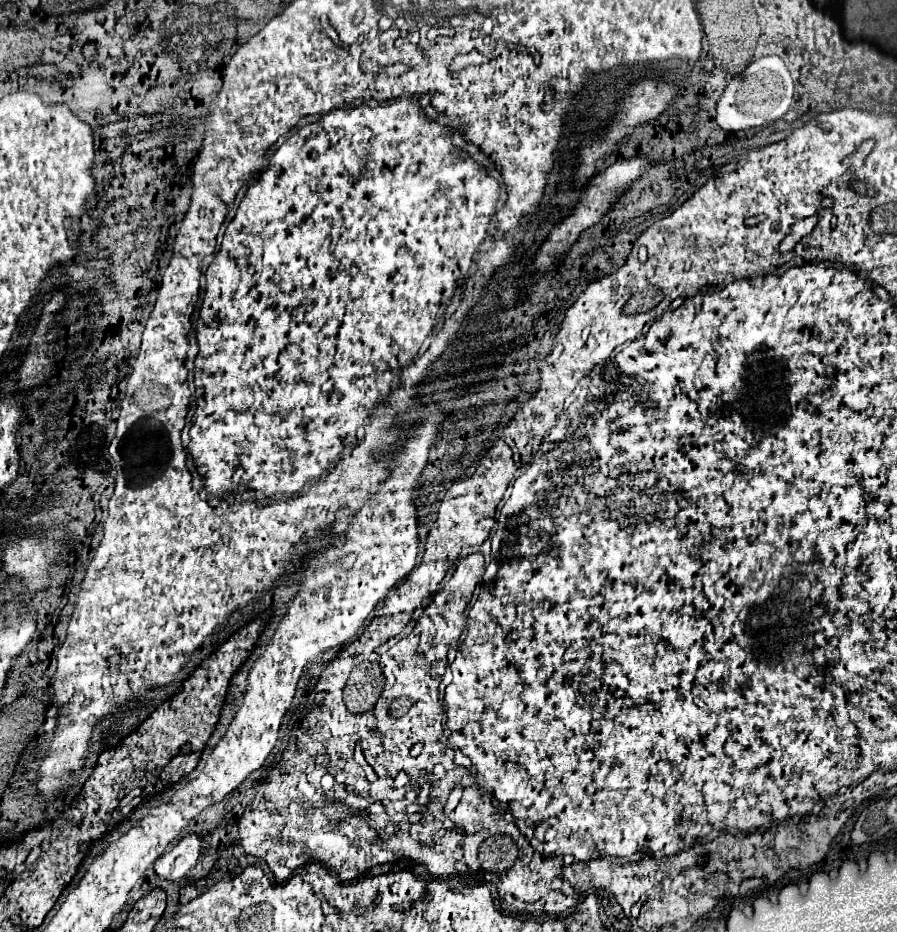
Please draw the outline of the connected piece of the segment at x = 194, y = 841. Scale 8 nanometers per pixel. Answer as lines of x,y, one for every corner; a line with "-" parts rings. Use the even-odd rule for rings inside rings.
186,835
184,839
178,841
178,845
174,845
154,863
154,873
162,879
176,881
196,865
198,855
200,855
200,837

